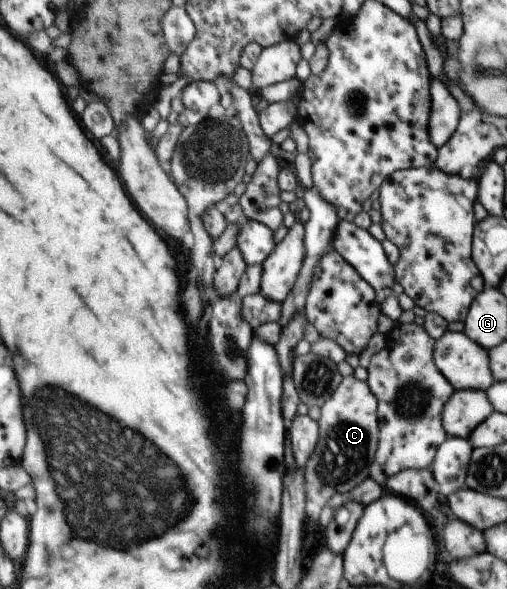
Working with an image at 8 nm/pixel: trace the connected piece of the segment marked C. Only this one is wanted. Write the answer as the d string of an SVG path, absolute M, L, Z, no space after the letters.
M352 374L341 376L332 395L319 407L318 443L305 465L305 515L316 522L322 507L333 493L348 493L368 477L377 448L379 419L377 399L367 382L356 380Z

